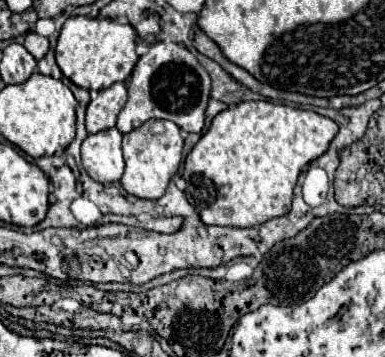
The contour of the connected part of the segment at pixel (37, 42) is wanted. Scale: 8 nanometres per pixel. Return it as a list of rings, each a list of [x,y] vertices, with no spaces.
[[[29,32],[29,34],[25,36],[23,46],[33,54],[35,60],[41,60],[41,58],[47,54],[47,50],[49,50],[49,40],[43,38],[43,36],[39,36],[37,32]]]

